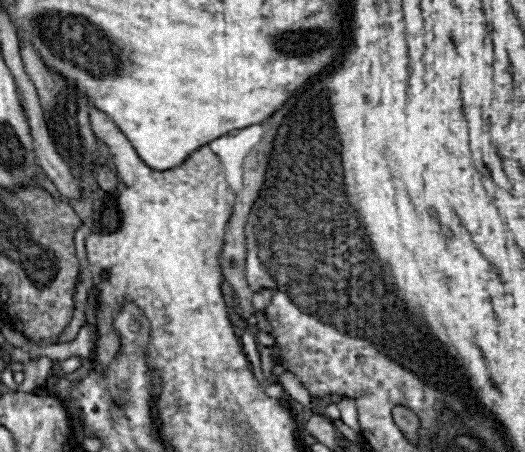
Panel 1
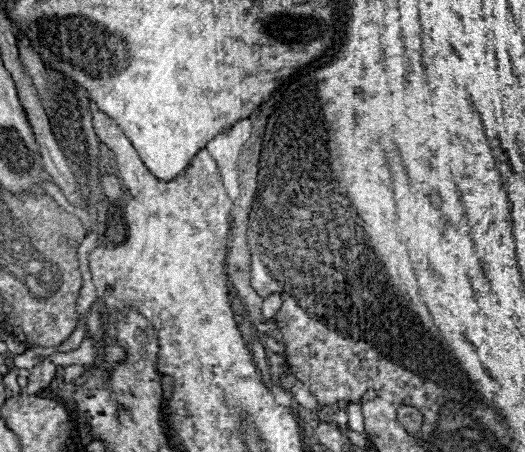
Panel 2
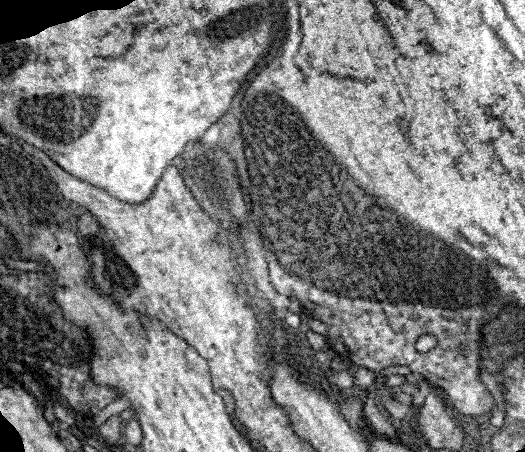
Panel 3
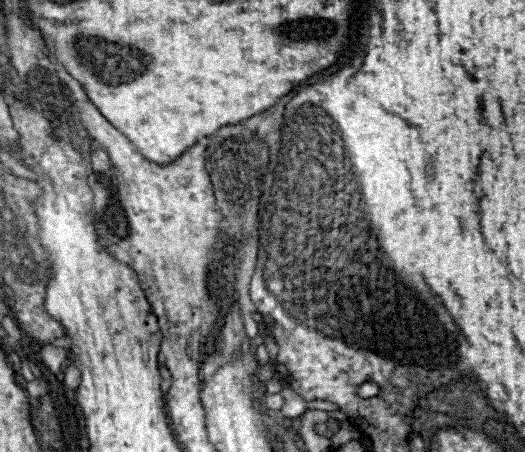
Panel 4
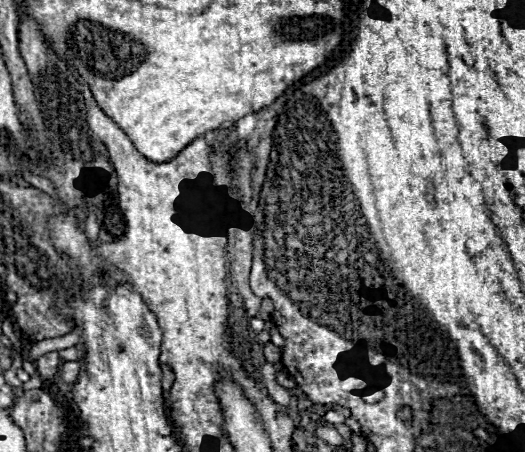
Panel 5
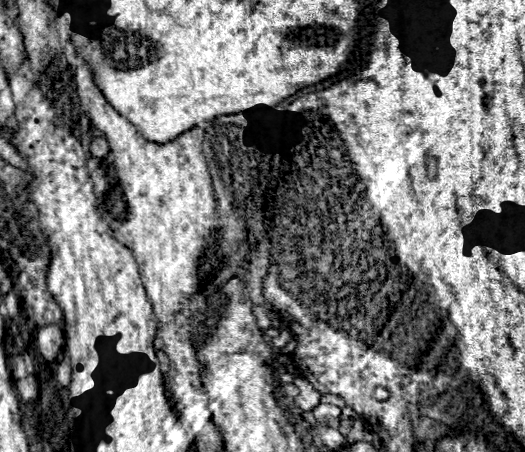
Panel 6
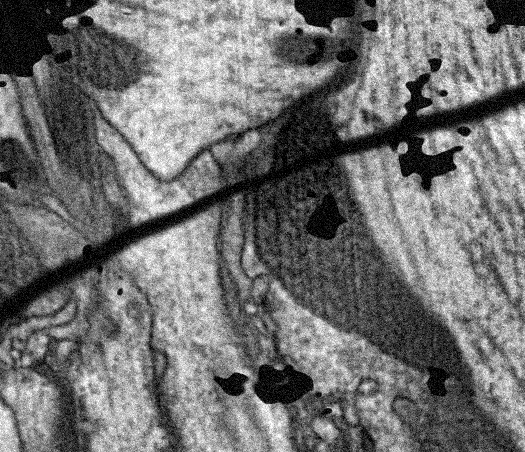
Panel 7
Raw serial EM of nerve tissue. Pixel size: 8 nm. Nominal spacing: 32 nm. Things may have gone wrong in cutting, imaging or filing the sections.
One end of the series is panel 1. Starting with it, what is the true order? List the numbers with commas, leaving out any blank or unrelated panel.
1, 2, 7, 5, 3, 4, 6

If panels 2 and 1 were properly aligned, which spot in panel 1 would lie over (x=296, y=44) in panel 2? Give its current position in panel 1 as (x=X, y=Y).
(x=307, y=56)

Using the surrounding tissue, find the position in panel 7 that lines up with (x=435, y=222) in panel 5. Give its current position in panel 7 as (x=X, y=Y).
(x=428, y=206)

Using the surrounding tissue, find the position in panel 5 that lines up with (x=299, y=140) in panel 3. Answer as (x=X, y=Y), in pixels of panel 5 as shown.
(x=327, y=159)

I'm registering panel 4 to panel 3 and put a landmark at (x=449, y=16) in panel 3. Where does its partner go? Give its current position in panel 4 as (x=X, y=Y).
(x=512, y=97)

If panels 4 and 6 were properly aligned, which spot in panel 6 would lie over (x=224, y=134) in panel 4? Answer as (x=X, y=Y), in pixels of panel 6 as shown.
(x=225, y=123)

